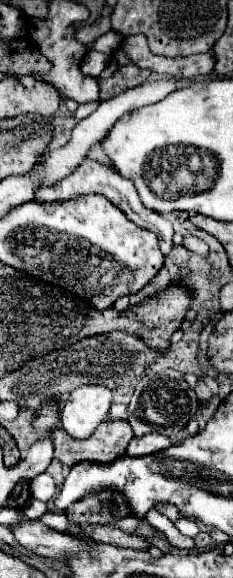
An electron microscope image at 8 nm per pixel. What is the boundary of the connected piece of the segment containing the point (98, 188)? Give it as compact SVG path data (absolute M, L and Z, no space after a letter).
M83 161L83 165L79 167L79 171L75 171L73 175L69 175L69 177L57 181L57 183L51 185L51 187L41 185L41 187L35 191L33 199L35 199L35 201L41 201L41 203L55 203L55 201L75 199L75 197L81 197L81 195L103 195L103 197L107 197L107 199L109 199L113 205L117 205L133 223L137 223L139 227L143 227L143 229L147 229L147 231L153 231L153 233L159 237L159 247L161 247L163 255L169 255L169 253L171 253L171 249L173 249L173 233L175 233L171 221L167 221L163 215L159 215L159 213L155 213L155 211L149 211L149 209L141 203L141 199L139 199L139 195L137 195L137 191L135 191L135 185L133 185L129 179L123 179L113 167L105 167L105 165L97 163L97 161Z

